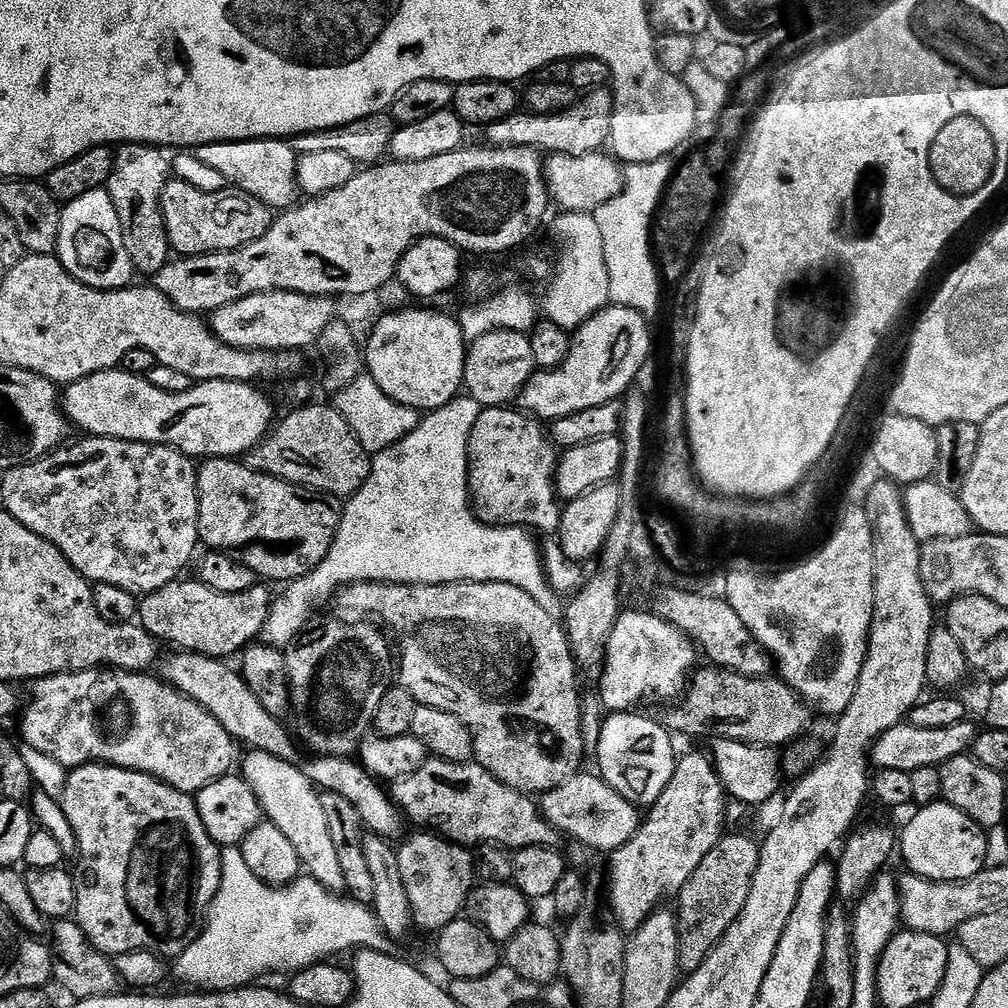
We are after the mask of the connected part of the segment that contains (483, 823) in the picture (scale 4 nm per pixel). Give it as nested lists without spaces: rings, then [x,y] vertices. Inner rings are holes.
[[[430,758],[414,774],[395,781],[390,795],[411,823],[427,826],[458,844],[500,844],[515,850],[557,843],[556,829],[546,822],[531,795],[512,789],[475,762],[459,764]]]

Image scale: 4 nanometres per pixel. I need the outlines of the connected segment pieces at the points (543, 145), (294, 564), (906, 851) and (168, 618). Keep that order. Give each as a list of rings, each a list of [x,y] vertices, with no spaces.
[[[607,87],[583,93],[575,103],[563,112],[550,116],[533,116],[527,110],[517,110],[511,116],[487,125],[484,136],[493,148],[532,148],[541,154],[566,154],[585,156],[600,152],[609,143],[612,121],[612,94]]]
[[[236,458],[205,459],[196,474],[196,489],[200,544],[214,552],[225,552],[242,562],[242,566],[250,566],[261,581],[291,582],[314,571],[322,558],[330,554],[330,546],[338,534],[342,504],[337,497],[329,492],[316,492],[312,488],[291,484],[276,476],[267,476]]]
[[[943,802],[925,804],[917,807],[915,811],[916,813],[909,818],[904,832],[902,828],[898,836],[898,852],[899,855],[904,855],[904,860],[908,863],[907,871],[911,875],[949,884],[950,882],[962,882],[966,878],[974,878],[974,874],[984,869],[988,833],[978,826],[978,822],[974,822],[974,818],[962,814],[962,810]]]
[[[198,578],[184,579],[171,580],[166,586],[162,586],[162,590],[154,590],[139,601],[138,623],[157,642],[164,643],[165,640],[166,643],[173,644],[173,649],[197,652],[200,656],[232,658],[228,656],[235,657],[243,653],[244,649],[263,633],[274,599],[273,593],[268,593],[264,586],[247,588],[238,594],[218,594],[218,590],[210,590],[210,586],[206,586]]]

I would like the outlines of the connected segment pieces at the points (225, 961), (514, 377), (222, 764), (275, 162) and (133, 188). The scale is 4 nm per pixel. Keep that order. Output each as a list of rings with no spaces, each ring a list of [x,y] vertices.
[[[239,847],[223,849],[220,861],[222,882],[218,886],[218,894],[212,899],[206,912],[208,925],[205,926],[204,933],[200,937],[197,935],[189,943],[188,949],[174,960],[174,976],[193,984],[196,987],[193,989],[230,992],[233,988],[242,988],[259,981],[256,979],[267,972],[301,972],[311,964],[336,958],[339,952],[351,953],[353,950],[366,948],[372,948],[375,952],[389,951],[388,935],[380,929],[376,915],[372,913],[369,905],[329,892],[307,874],[293,880],[291,884],[273,886],[262,882],[253,874],[250,866],[246,866],[246,858],[242,858]]]
[[[496,329],[493,332],[482,334],[481,337],[467,345],[464,357],[464,388],[467,395],[472,396],[474,402],[480,404],[481,409],[508,406],[519,397],[520,391],[523,390],[535,371],[537,371],[537,367],[534,362],[531,339],[523,332],[515,332],[512,329]]]
[[[105,666],[101,669],[92,668],[89,672],[63,672],[57,676],[44,676],[40,680],[35,681],[31,685],[32,701],[29,704],[27,701],[26,707],[22,712],[24,721],[20,724],[20,732],[24,735],[25,742],[28,743],[27,747],[33,751],[46,754],[50,758],[54,758],[68,770],[79,768],[81,764],[93,762],[111,764],[113,767],[130,768],[135,772],[149,772],[152,776],[156,776],[162,782],[169,784],[171,788],[177,788],[179,792],[189,794],[200,792],[206,786],[210,786],[210,782],[229,775],[233,771],[232,763],[236,760],[237,748],[231,734],[206,709],[198,706],[198,702],[194,702],[188,696],[181,694],[181,692],[177,692],[175,688],[171,688],[171,686],[164,683],[163,680],[157,678],[155,675],[152,675],[153,677],[148,675],[152,674],[113,670]]]
[[[257,138],[254,140],[223,140],[202,144],[194,155],[202,166],[210,166],[222,174],[225,185],[250,194],[273,210],[295,208],[302,193],[296,186],[296,162],[298,154],[282,138]]]
[[[122,144],[115,149],[112,157],[112,173],[108,175],[108,183],[106,191],[110,196],[110,202],[114,204],[114,210],[118,214],[118,222],[124,245],[126,246],[126,254],[130,258],[133,269],[137,273],[140,272],[148,278],[155,277],[156,273],[161,272],[163,268],[170,262],[170,249],[168,247],[168,235],[166,234],[166,226],[162,218],[162,210],[160,209],[160,195],[165,184],[170,179],[170,160],[159,147],[149,146],[146,144]]]

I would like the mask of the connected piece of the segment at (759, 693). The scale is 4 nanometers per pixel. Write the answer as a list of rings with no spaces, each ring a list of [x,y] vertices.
[[[701,667],[691,677],[680,702],[684,704],[665,707],[668,709],[658,716],[659,723],[663,724],[669,733],[730,738],[761,746],[787,746],[807,733],[804,731],[808,728],[809,705],[783,680],[750,678],[737,672],[729,672],[726,668],[707,667]]]

